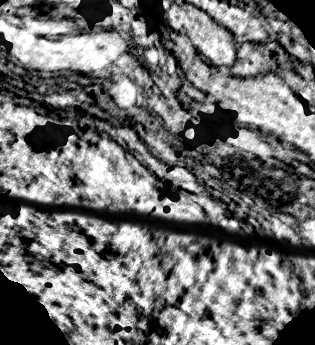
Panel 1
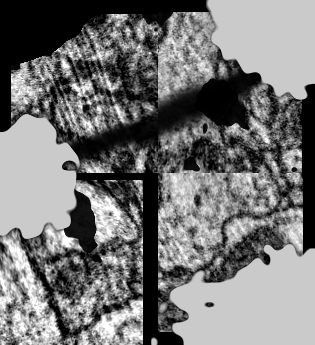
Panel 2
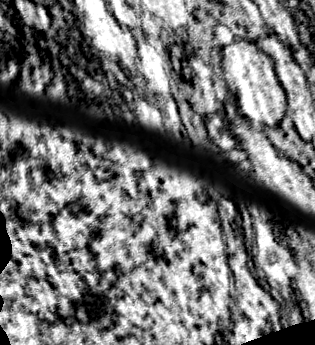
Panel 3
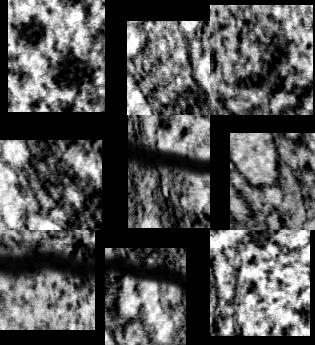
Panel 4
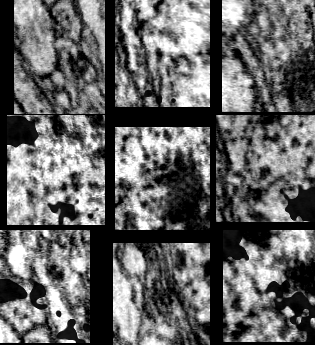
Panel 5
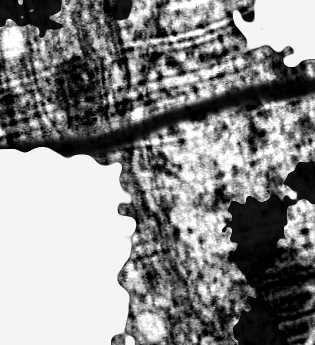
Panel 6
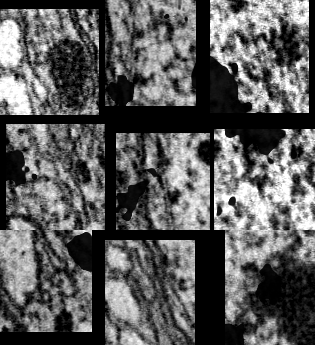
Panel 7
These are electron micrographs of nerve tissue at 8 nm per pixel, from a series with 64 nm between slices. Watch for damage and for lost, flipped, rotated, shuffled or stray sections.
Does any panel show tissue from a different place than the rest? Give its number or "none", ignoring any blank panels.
2

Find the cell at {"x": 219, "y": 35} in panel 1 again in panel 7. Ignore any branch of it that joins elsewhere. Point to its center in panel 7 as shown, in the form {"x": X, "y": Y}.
{"x": 14, "y": 236}

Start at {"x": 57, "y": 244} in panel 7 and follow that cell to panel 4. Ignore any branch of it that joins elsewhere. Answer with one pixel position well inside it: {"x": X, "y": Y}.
{"x": 136, "y": 344}

